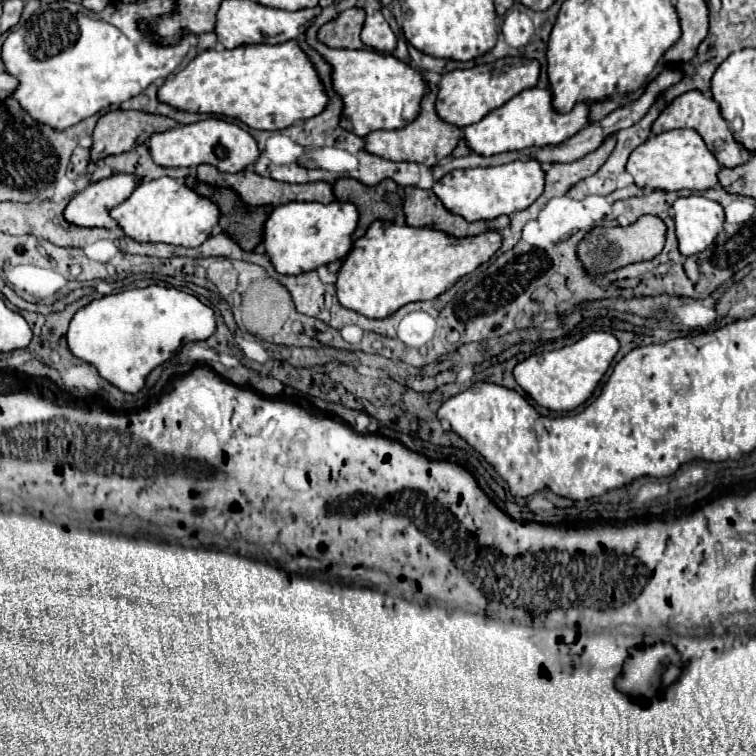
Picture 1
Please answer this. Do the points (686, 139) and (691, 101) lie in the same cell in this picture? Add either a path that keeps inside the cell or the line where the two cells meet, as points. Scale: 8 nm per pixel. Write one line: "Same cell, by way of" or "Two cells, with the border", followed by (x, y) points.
Two cells, with the border (653, 136), (675, 129), (695, 130), (700, 134), (708, 150), (714, 154), (721, 167)

